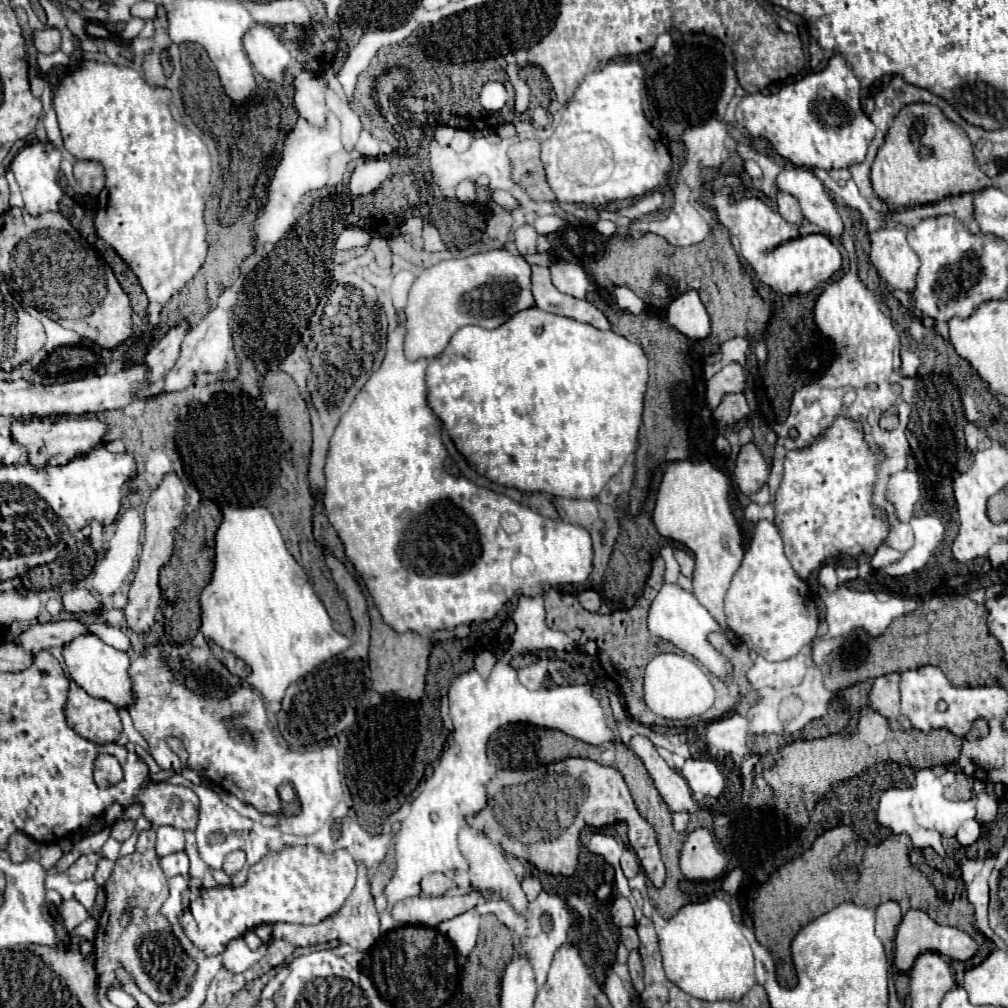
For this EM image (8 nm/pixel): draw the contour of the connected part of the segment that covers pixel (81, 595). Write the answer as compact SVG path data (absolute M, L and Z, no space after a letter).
M86 588L82 590L70 590L64 594L64 610L72 614L100 614L102 602Z

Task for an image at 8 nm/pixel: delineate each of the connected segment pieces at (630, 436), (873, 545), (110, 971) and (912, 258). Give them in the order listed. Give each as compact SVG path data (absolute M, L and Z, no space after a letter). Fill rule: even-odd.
M536 306L526 308L514 316L510 316L502 326L494 330L484 330L480 326L464 326L460 328L448 342L442 354L428 360L428 402L436 416L444 422L450 438L454 440L456 448L466 456L468 464L488 480L502 484L502 486L514 486L522 492L548 492L552 496L560 498L596 498L606 482L620 472L628 456L636 450L638 440L638 428L642 424L642 406L644 406L644 394L648 384L648 358L640 344L626 340L624 336L612 332L612 330L598 330L590 324L576 322L572 318L564 318L558 314L544 312Z
M848 416L834 418L832 426L822 432L818 442L786 454L782 484L774 498L774 524L782 536L784 554L800 578L806 580L822 564L830 564L838 558L858 556L862 552L872 556L884 544L892 526L886 512L872 502L874 486L878 482L878 468L884 460L884 450L880 446L870 448L870 444L866 442L862 420L854 420Z
M146 830L138 838L136 852L132 856L116 860L114 872L104 886L106 908L98 924L94 946L96 946L96 974L98 974L100 994L104 994L106 986L118 986L114 972L118 966L124 966L126 970L132 972L138 988L158 1004L158 1002L176 1002L178 998L182 998L182 994L186 994L190 974L194 974L194 962L186 958L184 950L172 936L170 924L158 912L164 900L168 898L168 880L160 868L160 858L154 850L154 842L156 842L156 832ZM126 910L130 910L132 922L128 926L122 926L120 918Z
M876 230L870 232L872 250L870 260L878 268L880 278L896 290L912 294L920 260L910 248L902 230Z

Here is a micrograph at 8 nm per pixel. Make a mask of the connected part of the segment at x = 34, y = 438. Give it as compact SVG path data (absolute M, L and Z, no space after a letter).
M32 416L26 420L16 420L12 424L12 440L14 444L22 446L28 454L28 464L34 466L34 468L44 468L44 466L64 466L68 464L70 460L74 458L80 458L80 456L88 456L96 446L104 444L104 438L106 438L106 424L98 418L76 418L76 416L58 416L58 420L54 418L38 418L38 416Z

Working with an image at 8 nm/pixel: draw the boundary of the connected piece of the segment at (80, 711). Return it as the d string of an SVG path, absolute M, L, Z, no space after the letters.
M70 682L66 722L74 732L94 744L110 744L122 732L118 710L110 702L92 698L76 682Z

